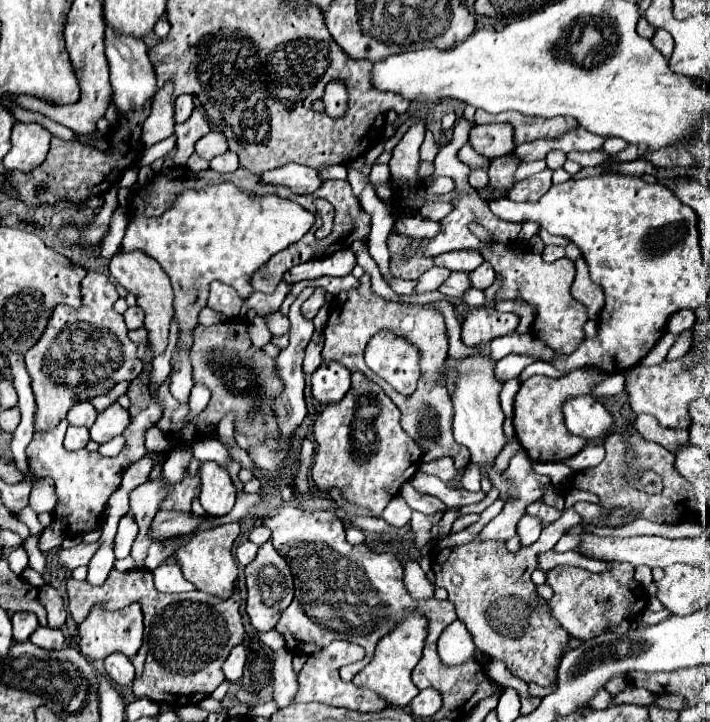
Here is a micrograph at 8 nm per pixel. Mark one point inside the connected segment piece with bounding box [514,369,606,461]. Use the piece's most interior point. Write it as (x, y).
(539, 427)

